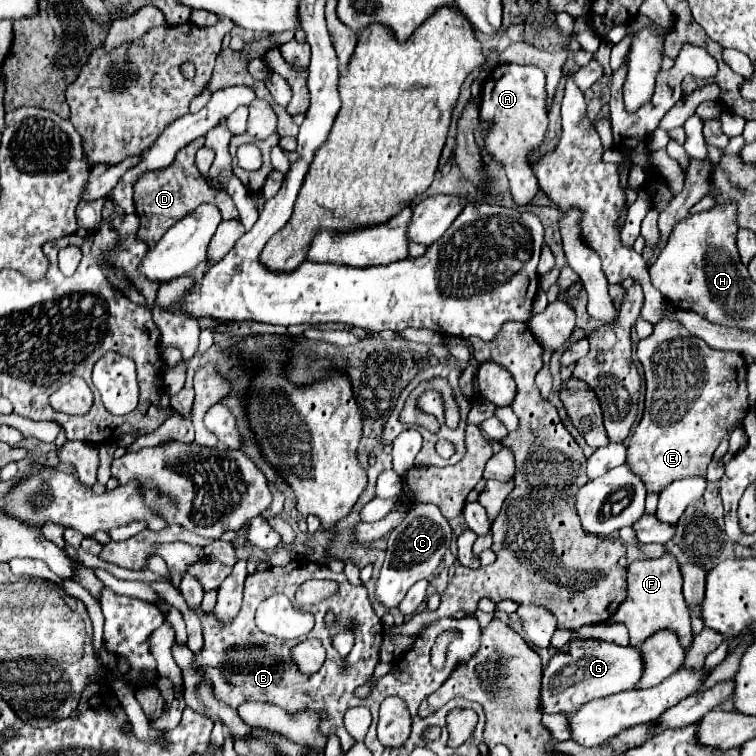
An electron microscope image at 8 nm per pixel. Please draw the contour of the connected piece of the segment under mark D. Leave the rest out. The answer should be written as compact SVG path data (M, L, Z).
M204 137L194 139L188 147L184 147L184 149L178 151L176 161L172 163L172 167L166 167L162 171L148 171L134 185L136 215L140 217L138 237L144 239L148 245L154 245L168 231L168 227L172 227L176 221L180 221L182 217L186 217L188 213L192 213L202 203L214 203L220 209L222 219L226 219L226 221L228 219L240 219L240 215L238 215L238 211L236 211L230 195L212 189L206 183L206 179L202 177L202 173L198 171L196 163L194 163L194 157L196 157L196 151L202 145L204 145Z

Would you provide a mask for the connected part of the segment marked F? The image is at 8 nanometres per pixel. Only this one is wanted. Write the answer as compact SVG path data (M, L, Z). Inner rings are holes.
M666 553L660 559L634 561L628 567L628 597L614 613L614 619L628 627L630 643L634 647L644 643L648 635L654 635L656 631L662 631L662 629L670 629L672 633L676 633L684 649L692 645L694 635L690 627L690 611L682 597L682 575L674 555Z

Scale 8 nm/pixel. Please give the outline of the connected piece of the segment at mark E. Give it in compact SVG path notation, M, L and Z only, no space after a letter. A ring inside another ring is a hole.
M674 319L660 321L654 327L654 333L638 343L636 355L646 375L646 409L636 433L630 439L626 465L632 467L634 475L644 479L646 493L660 495L666 485L676 479L704 477L720 439L726 435L726 429L744 419L748 411L746 363L736 351L718 351L708 347L702 339L690 335L684 325L676 323Z

